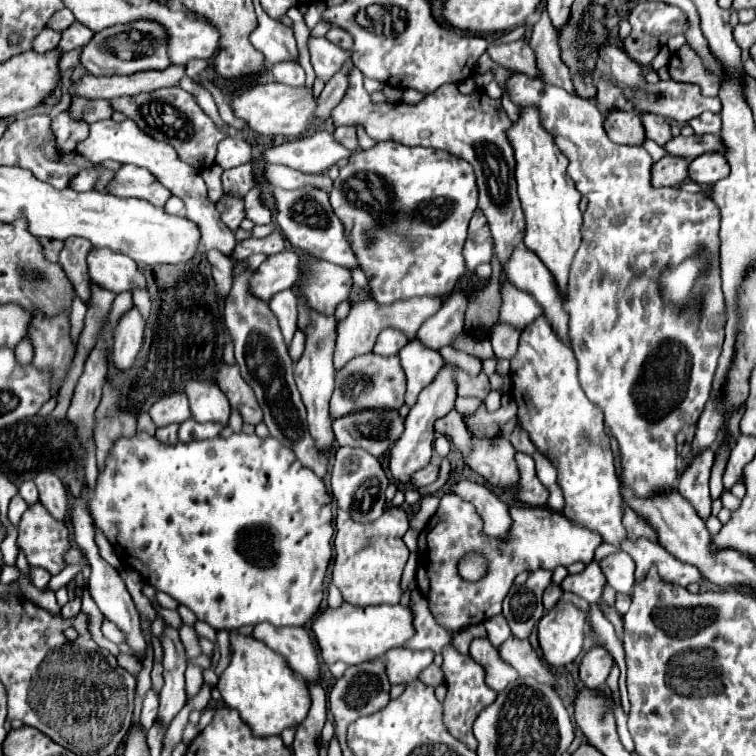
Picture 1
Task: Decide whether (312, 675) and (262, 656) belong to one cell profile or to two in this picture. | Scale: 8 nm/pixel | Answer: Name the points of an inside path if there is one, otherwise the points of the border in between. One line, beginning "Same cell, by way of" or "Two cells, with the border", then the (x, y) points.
Two cells, with the border (252, 636), (263, 641), (272, 651), (281, 655), (286, 660), (287, 666), (308, 687)

